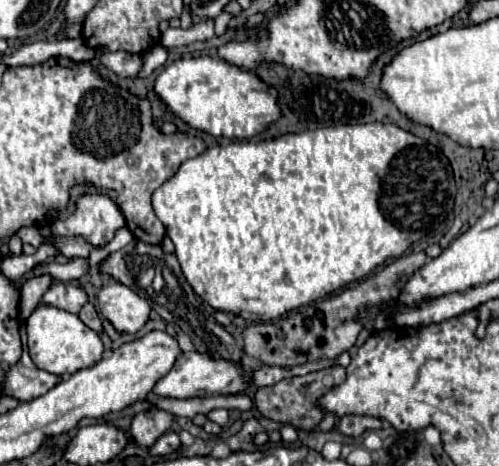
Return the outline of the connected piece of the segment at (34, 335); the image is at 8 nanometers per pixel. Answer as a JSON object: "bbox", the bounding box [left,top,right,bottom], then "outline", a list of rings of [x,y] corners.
{"bbox":[27,305,103,375],"outline":[[[39,305],[33,315],[27,319],[27,339],[29,339],[29,355],[39,369],[45,369],[53,375],[75,373],[85,367],[93,367],[101,361],[103,355],[103,341],[99,333],[89,329],[85,323],[79,321],[77,315],[67,313],[55,307]]]}

